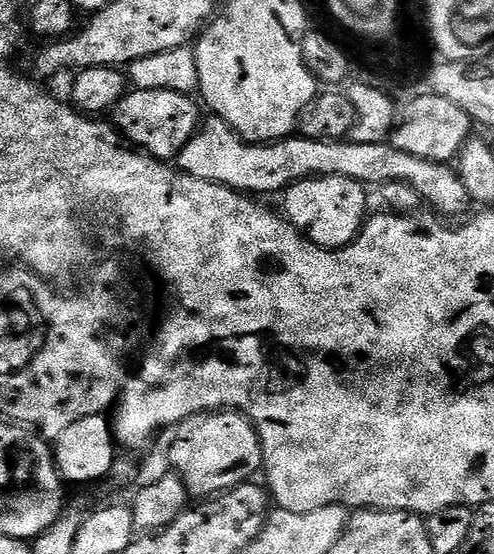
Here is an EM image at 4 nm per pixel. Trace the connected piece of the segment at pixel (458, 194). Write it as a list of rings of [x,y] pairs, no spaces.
[[[209,115],[201,123],[188,145],[180,151],[178,168],[194,178],[202,178],[211,184],[221,184],[245,194],[280,194],[299,180],[310,180],[313,176],[345,176],[351,180],[359,180],[365,186],[379,186],[390,180],[405,180],[414,186],[414,190],[418,190],[421,201],[428,203],[429,200],[437,208],[433,209],[445,217],[463,217],[470,207],[468,191],[466,186],[462,186],[459,171],[452,169],[451,172],[448,164],[435,164],[429,160],[414,158],[398,150],[390,142],[354,144],[344,140],[310,140],[293,134],[283,140],[274,140],[271,144],[250,144],[225,120],[214,115]]]

